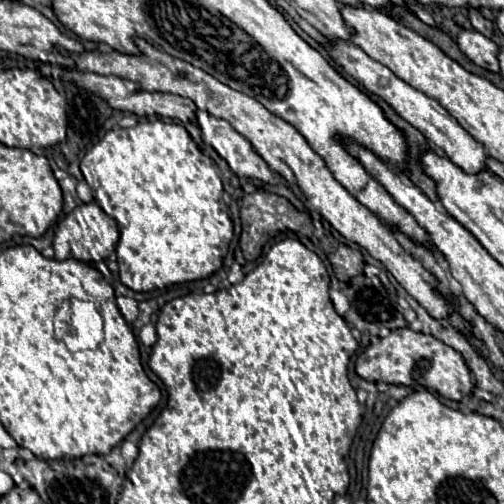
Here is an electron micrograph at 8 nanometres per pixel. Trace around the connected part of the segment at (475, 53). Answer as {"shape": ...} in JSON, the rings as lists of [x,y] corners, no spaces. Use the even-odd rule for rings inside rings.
{"shape":[[[460,29],[458,47],[468,55],[476,65],[498,73],[498,45],[474,29]]]}

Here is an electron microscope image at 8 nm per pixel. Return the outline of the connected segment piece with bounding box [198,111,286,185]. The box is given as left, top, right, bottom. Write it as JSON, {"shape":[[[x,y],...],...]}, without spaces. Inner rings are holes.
{"shape":[[[198,113],[198,125],[202,129],[202,139],[212,145],[218,155],[222,159],[228,161],[230,169],[238,175],[238,177],[250,177],[250,179],[260,179],[264,183],[272,183],[272,185],[286,185],[284,177],[276,171],[272,171],[268,167],[268,163],[258,155],[258,151],[254,151],[252,143],[244,137],[238,135],[238,131],[234,131],[230,127],[230,123],[226,123],[224,119],[218,119],[210,113]]]}

